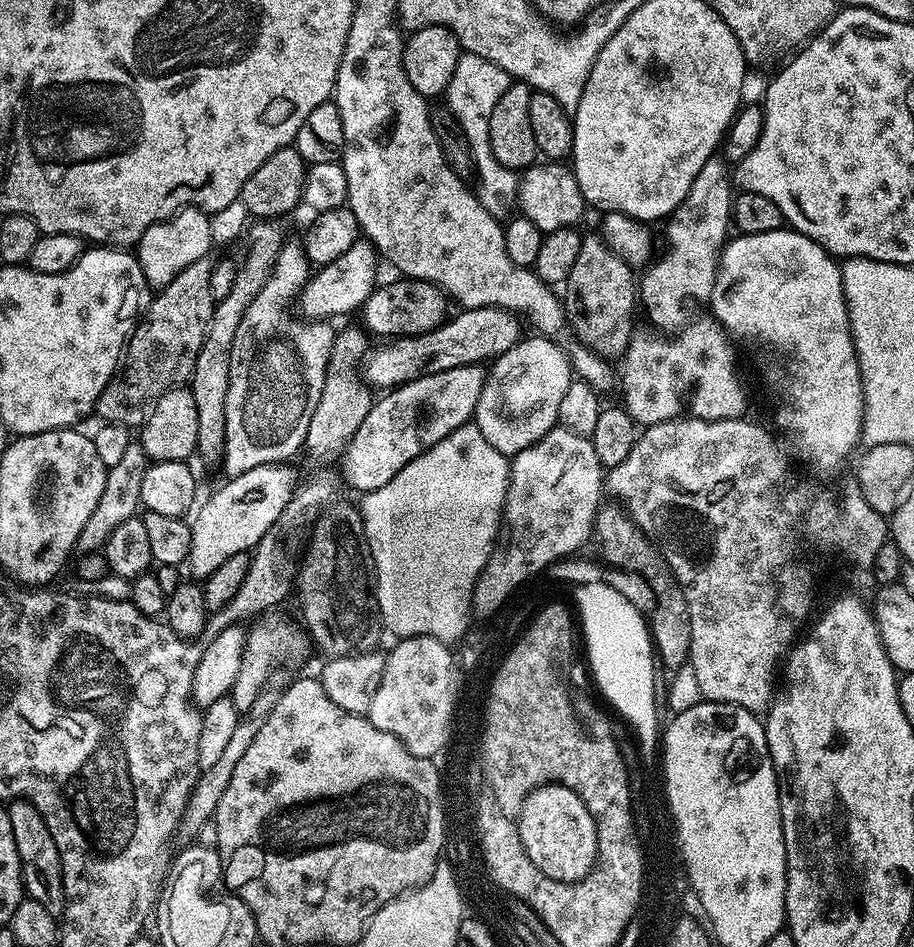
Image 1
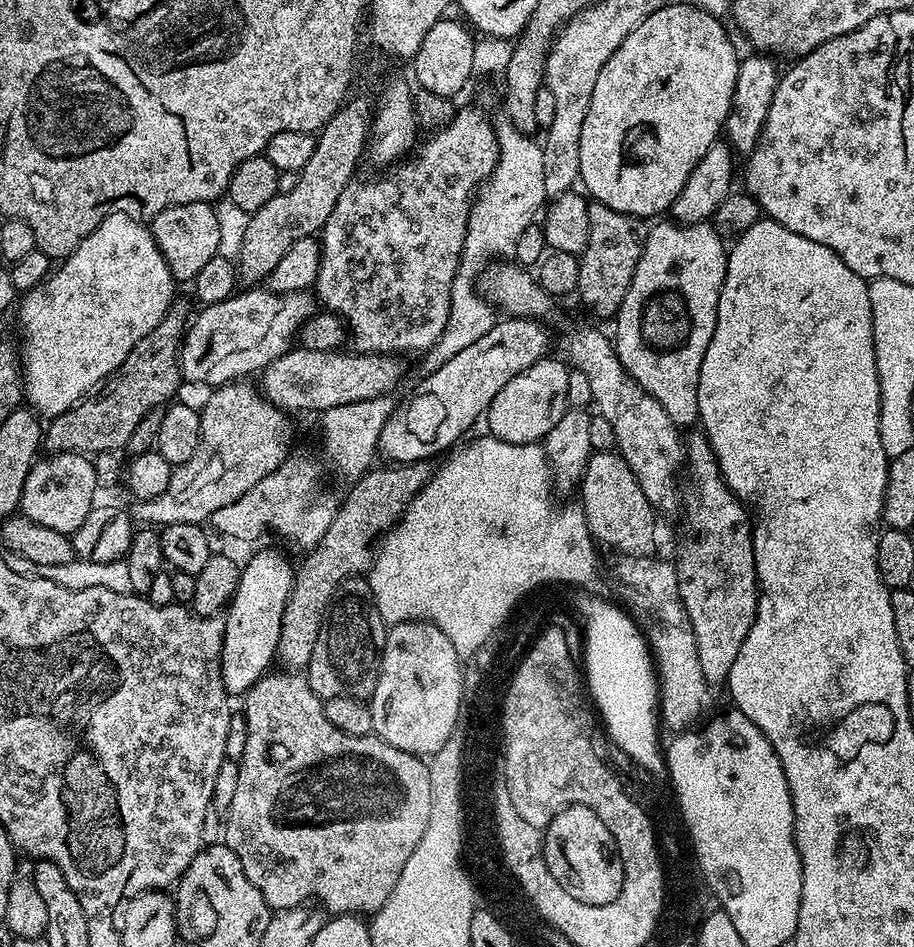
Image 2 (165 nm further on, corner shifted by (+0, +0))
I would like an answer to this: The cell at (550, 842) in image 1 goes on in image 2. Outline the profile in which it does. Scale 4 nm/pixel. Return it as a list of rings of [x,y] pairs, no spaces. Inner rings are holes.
[[[571,804],[569,808],[563,808],[547,824],[542,835],[544,838],[546,866],[550,870],[550,874],[554,874],[558,886],[562,886],[562,890],[566,890],[566,894],[570,894],[570,898],[594,906],[609,904],[618,898],[624,881],[622,858],[619,850],[616,849],[616,843],[610,834],[610,830],[606,826],[602,826],[602,818],[598,818],[598,814],[594,814],[594,810],[590,810],[581,804]]]

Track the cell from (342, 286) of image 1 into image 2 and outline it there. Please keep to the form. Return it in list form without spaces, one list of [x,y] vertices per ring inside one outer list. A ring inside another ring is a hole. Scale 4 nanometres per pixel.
[[[256,286],[251,290],[239,291],[221,304],[205,304],[200,313],[191,317],[180,341],[180,374],[185,381],[193,380],[196,384],[212,384],[219,386],[246,378],[250,372],[259,373],[268,365],[293,347],[300,327],[317,311],[318,304],[311,291],[274,292]]]

